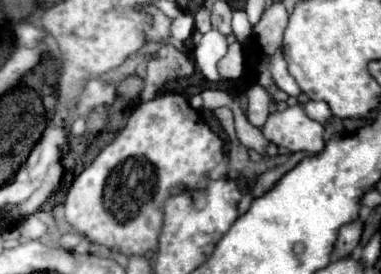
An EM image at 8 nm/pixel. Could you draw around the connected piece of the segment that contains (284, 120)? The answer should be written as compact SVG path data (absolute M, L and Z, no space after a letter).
M301 104L289 106L283 112L275 112L269 118L269 132L263 132L265 138L277 146L289 148L291 152L309 152L319 154L325 148L323 140L325 128L319 122L313 122Z

